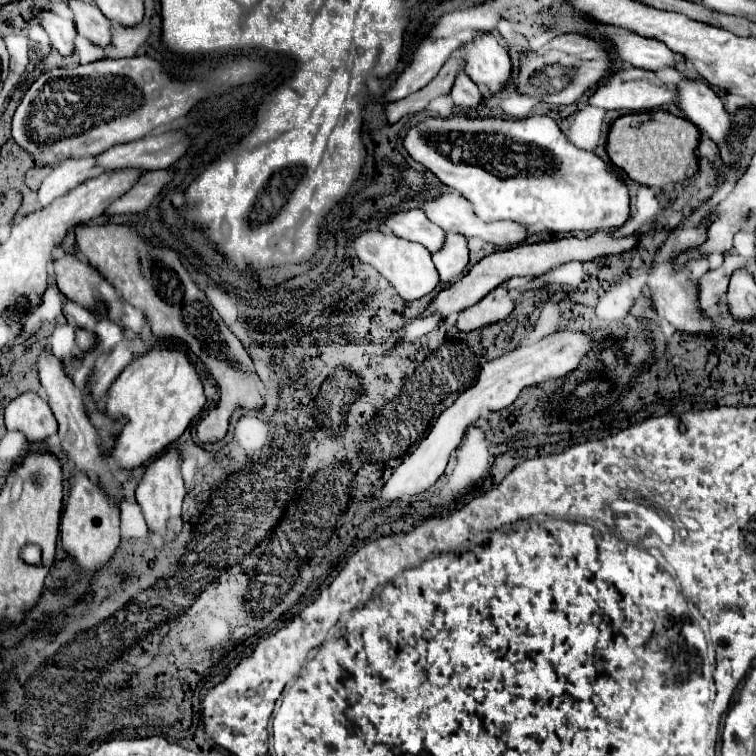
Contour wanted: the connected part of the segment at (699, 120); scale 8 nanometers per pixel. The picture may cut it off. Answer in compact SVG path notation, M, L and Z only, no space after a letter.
M684 79L676 87L678 87L676 105L682 109L684 117L696 127L700 127L700 131L706 133L720 147L724 163L736 163L738 159L728 151L730 119L720 97L706 83L700 81Z

